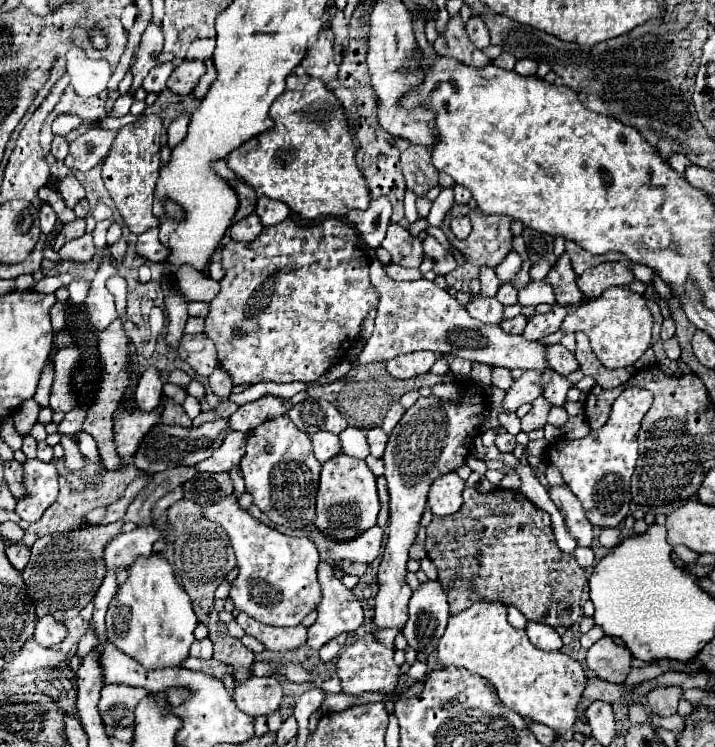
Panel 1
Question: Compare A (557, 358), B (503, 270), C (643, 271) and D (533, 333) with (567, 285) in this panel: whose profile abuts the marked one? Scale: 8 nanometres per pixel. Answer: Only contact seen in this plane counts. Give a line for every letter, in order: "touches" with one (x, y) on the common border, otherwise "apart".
A: apart
B: apart
C: apart
D: touches (563, 305)

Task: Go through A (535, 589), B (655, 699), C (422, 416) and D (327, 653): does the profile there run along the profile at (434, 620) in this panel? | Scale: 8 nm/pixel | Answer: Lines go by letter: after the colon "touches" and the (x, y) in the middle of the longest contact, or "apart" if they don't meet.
A: touches (446, 595)
B: apart
C: touches (406, 610)
D: apart

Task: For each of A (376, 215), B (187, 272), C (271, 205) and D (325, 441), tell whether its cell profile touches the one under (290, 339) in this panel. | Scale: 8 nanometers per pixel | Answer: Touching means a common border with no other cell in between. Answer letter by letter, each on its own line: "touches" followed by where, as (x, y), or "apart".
A: touches (352, 226)
B: touches (218, 292)
C: touches (276, 223)
D: apart

